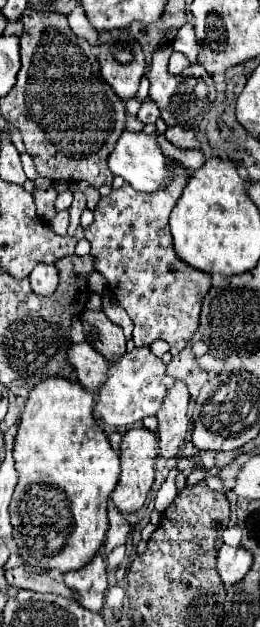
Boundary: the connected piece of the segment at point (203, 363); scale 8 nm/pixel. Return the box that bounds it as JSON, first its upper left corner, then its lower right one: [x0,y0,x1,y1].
[197,354,225,372]

